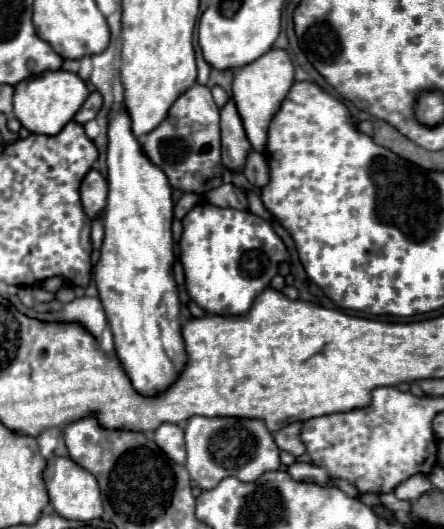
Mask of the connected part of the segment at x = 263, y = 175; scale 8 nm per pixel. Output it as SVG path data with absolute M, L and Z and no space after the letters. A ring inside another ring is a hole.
M249 151L243 173L253 187L263 187L269 181L269 167L267 167L265 155L259 151Z

